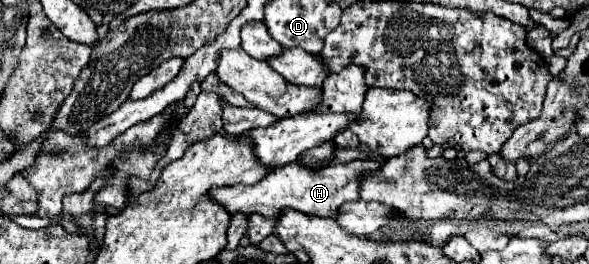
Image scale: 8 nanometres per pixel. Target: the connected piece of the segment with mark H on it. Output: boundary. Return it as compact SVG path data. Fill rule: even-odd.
M352 161L346 165L330 165L322 167L318 171L306 169L300 163L284 165L282 169L270 171L262 181L254 185L232 185L232 187L212 187L208 191L208 197L226 211L234 213L260 213L264 217L276 217L282 209L296 209L306 215L318 215L318 217L332 217L336 209L346 201L356 201L360 183L358 177L362 171L376 171L380 163L376 161Z

